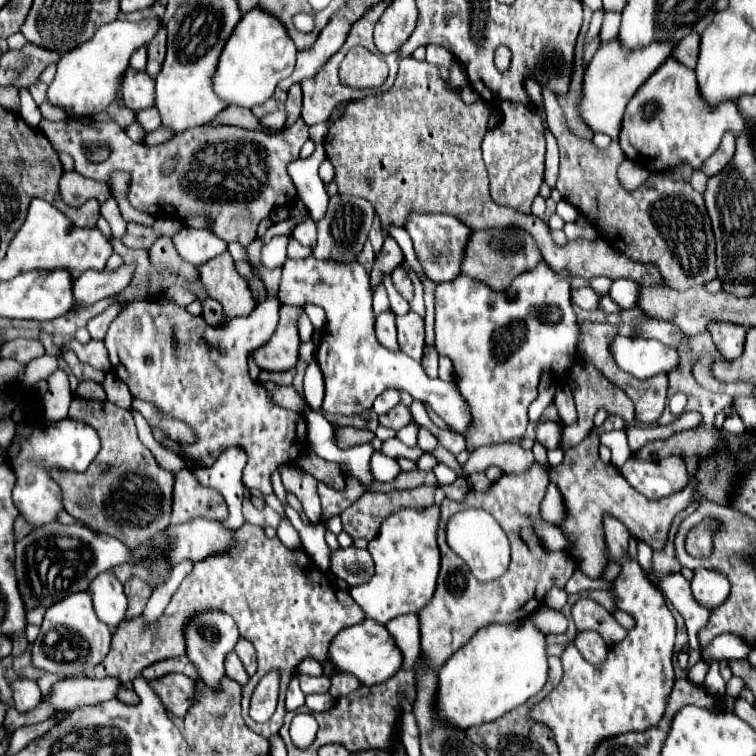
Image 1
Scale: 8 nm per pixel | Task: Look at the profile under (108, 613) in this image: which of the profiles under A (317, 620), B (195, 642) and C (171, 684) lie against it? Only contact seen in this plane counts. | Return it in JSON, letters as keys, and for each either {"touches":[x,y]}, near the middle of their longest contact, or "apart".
{"A":{"touches":[118,624]},"B":"apart","C":"apart"}

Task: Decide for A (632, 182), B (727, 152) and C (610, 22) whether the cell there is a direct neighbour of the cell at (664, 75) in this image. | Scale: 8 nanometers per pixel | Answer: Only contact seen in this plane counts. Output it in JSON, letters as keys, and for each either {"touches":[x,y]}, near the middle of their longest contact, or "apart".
{"A":{"touches":[638,164]},"B":{"touches":[718,145]},"C":"apart"}

